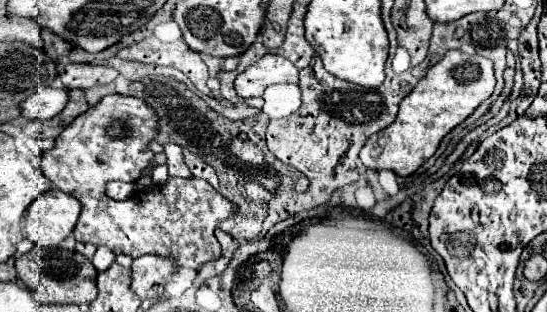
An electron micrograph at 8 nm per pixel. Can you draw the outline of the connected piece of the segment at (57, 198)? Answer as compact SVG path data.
M57 187L39 195L27 209L25 215L25 237L41 247L57 247L79 219L81 203Z

